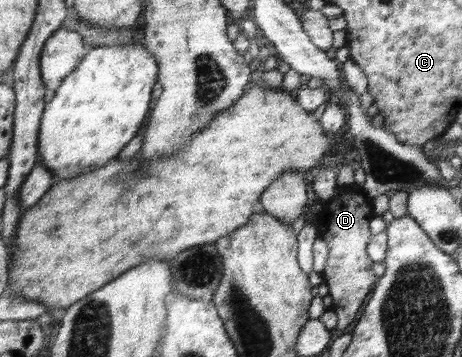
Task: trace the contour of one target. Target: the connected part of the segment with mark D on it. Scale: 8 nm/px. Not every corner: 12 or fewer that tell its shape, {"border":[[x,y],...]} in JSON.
{"border":[[337,186],[317,218],[329,246],[321,277],[350,331],[378,284],[366,250],[372,198]]}

